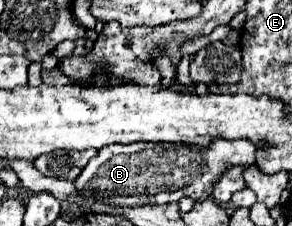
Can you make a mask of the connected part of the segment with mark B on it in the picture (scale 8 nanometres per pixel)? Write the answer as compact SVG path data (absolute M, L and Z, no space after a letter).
M215 140L209 148L193 148L185 144L109 144L99 150L95 158L89 160L87 168L77 176L75 184L85 196L97 200L107 200L117 206L145 206L145 204L169 204L181 198L191 198L193 202L207 200L213 190L213 182L231 166L255 164L257 144L251 140Z

